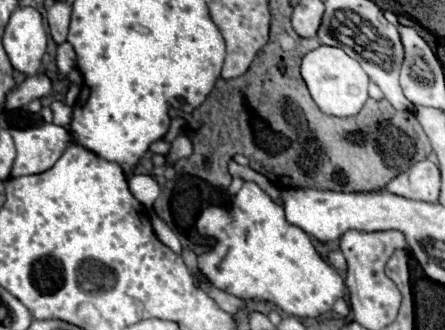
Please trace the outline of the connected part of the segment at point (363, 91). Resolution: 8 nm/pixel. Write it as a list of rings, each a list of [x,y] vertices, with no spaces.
[[[318,46],[302,58],[302,78],[318,104],[318,108],[330,116],[356,116],[368,100],[368,76],[360,64],[336,46]]]

